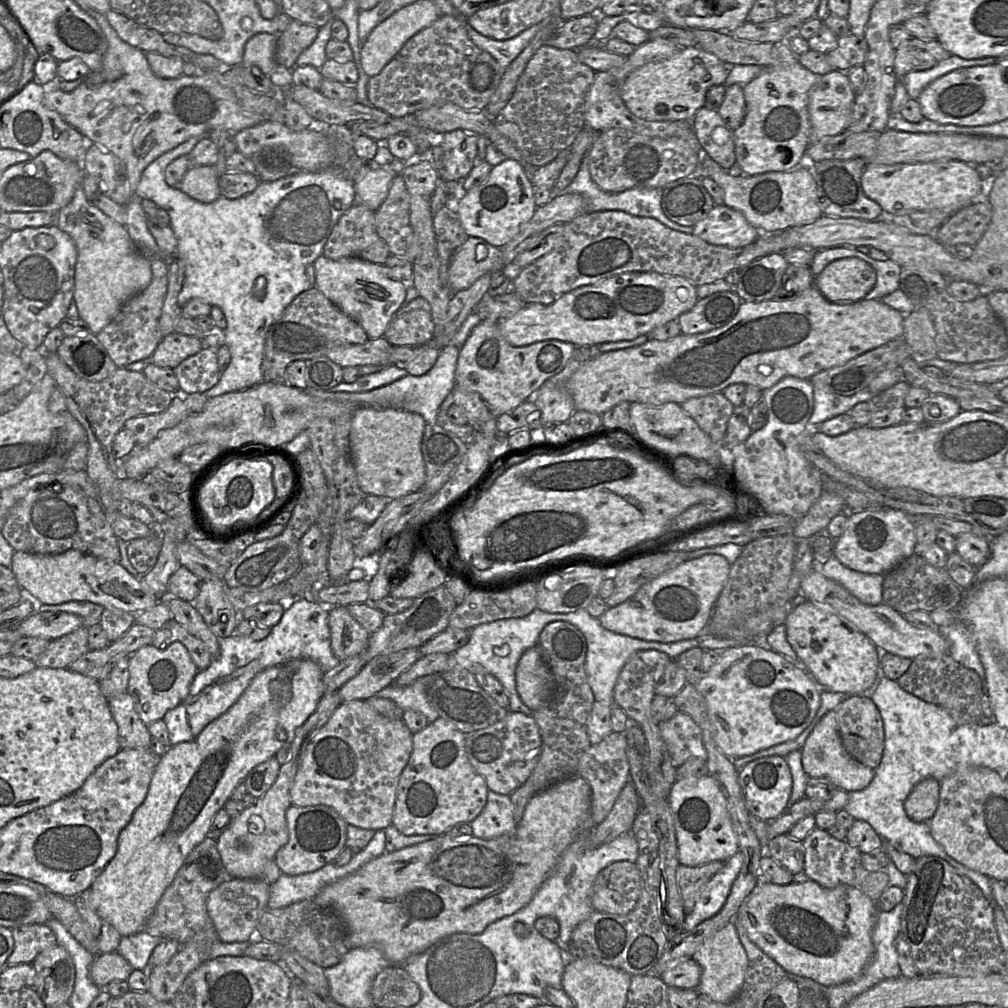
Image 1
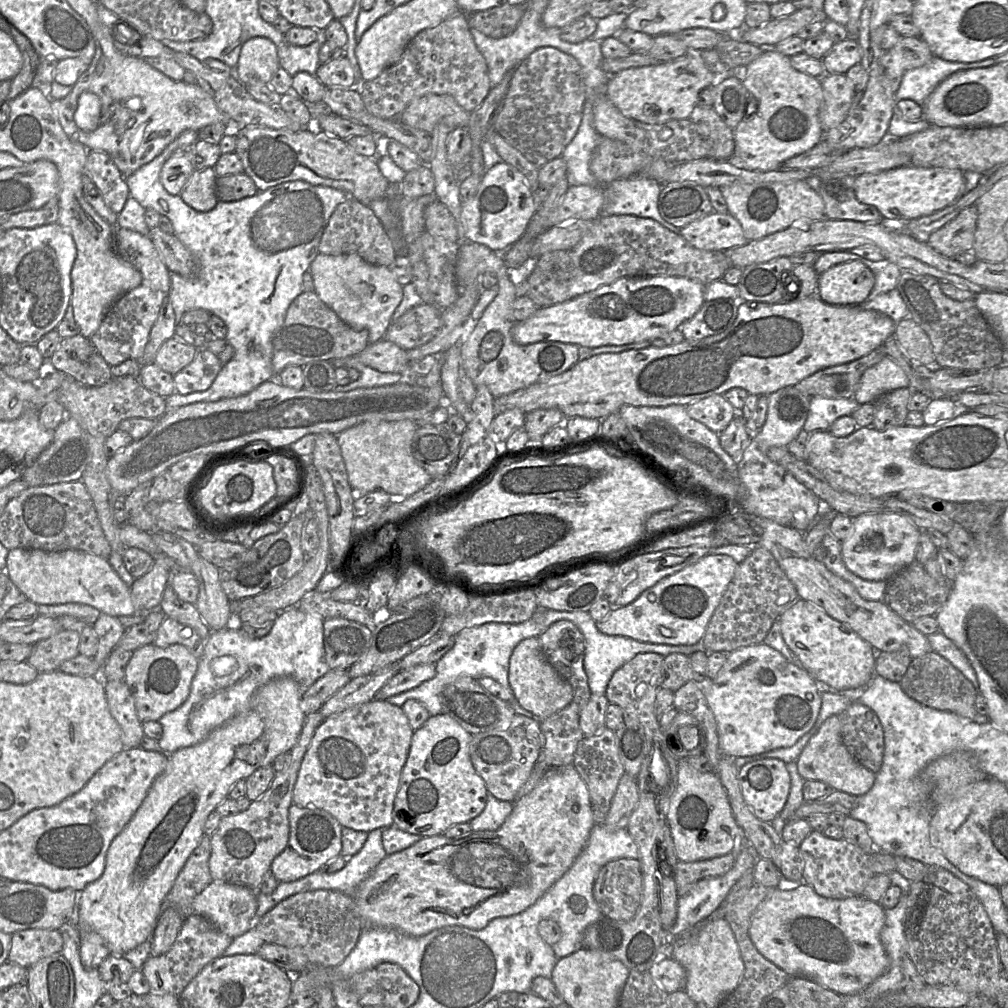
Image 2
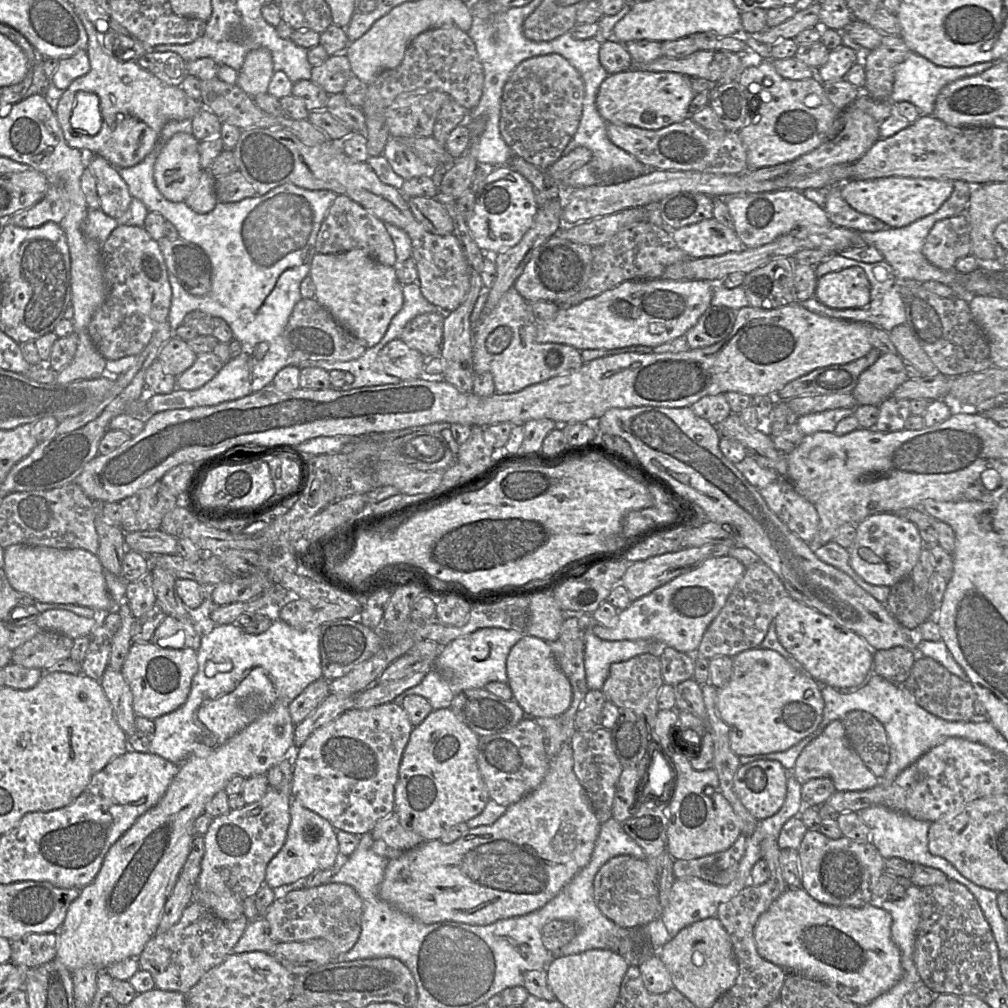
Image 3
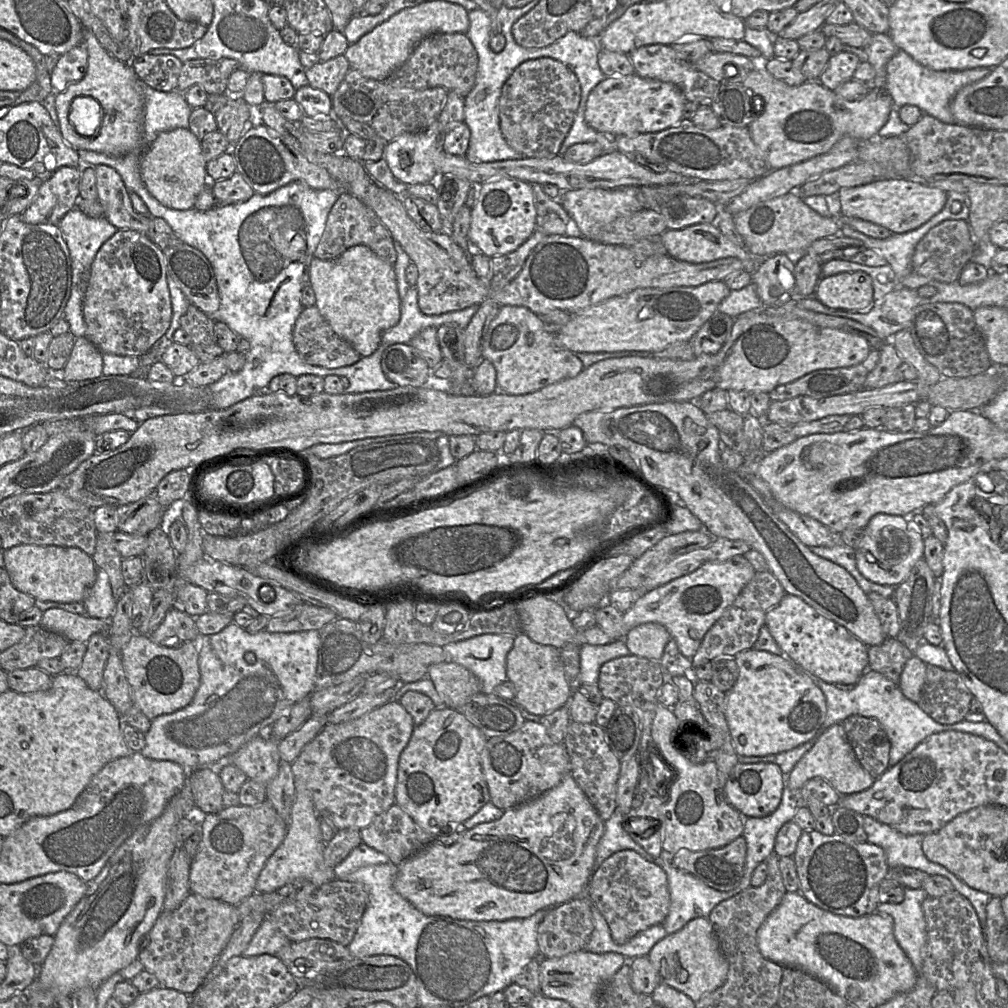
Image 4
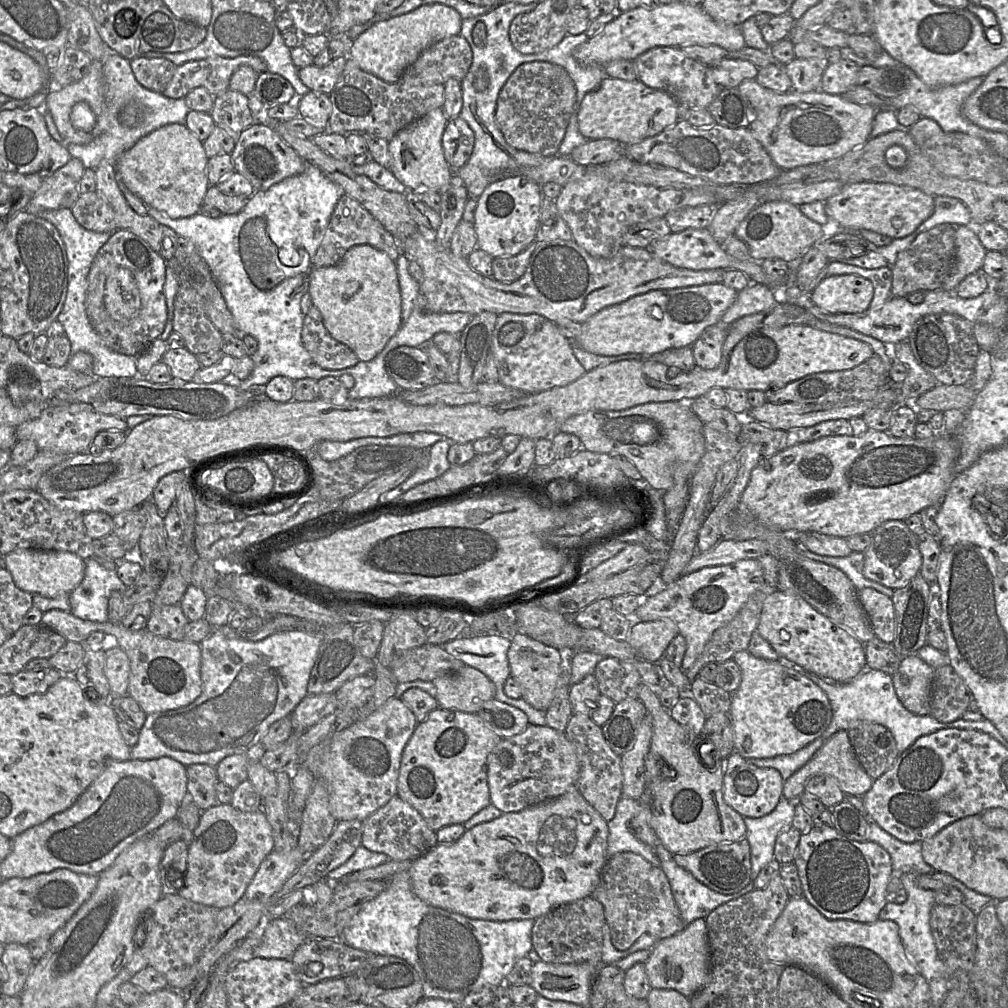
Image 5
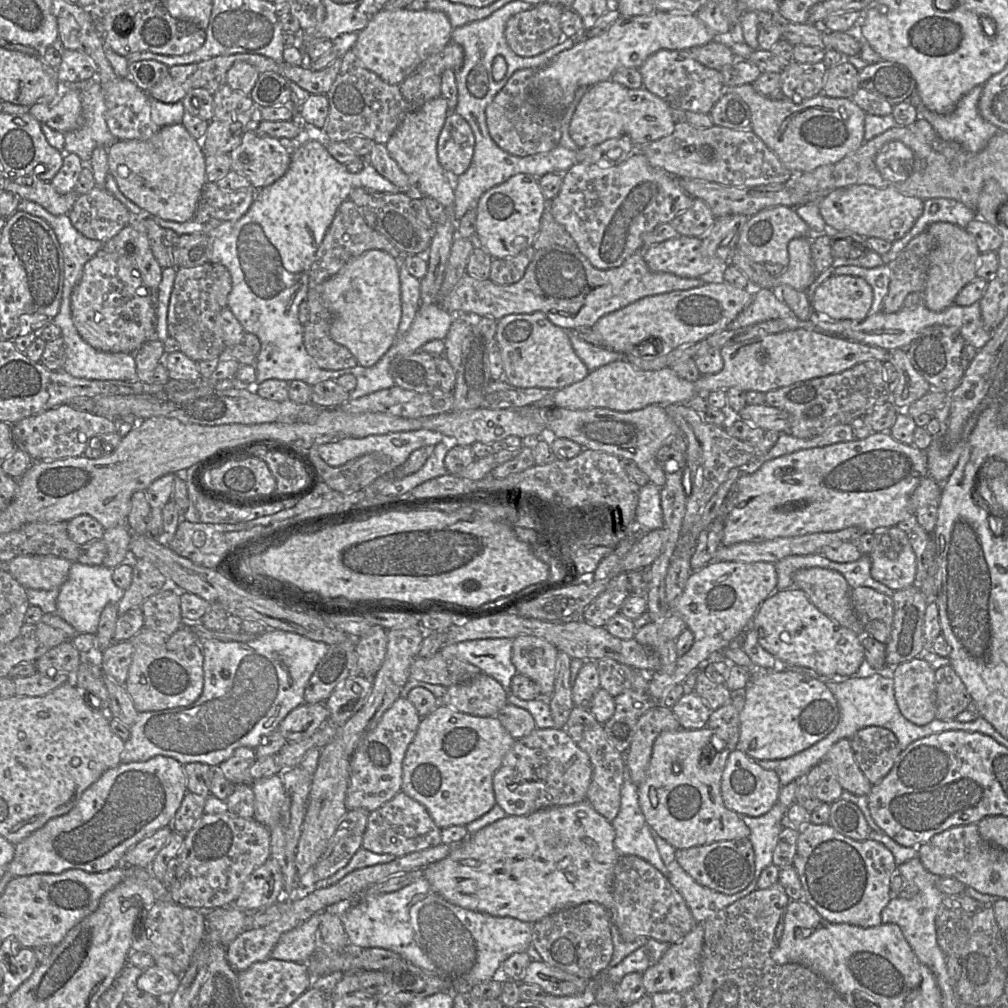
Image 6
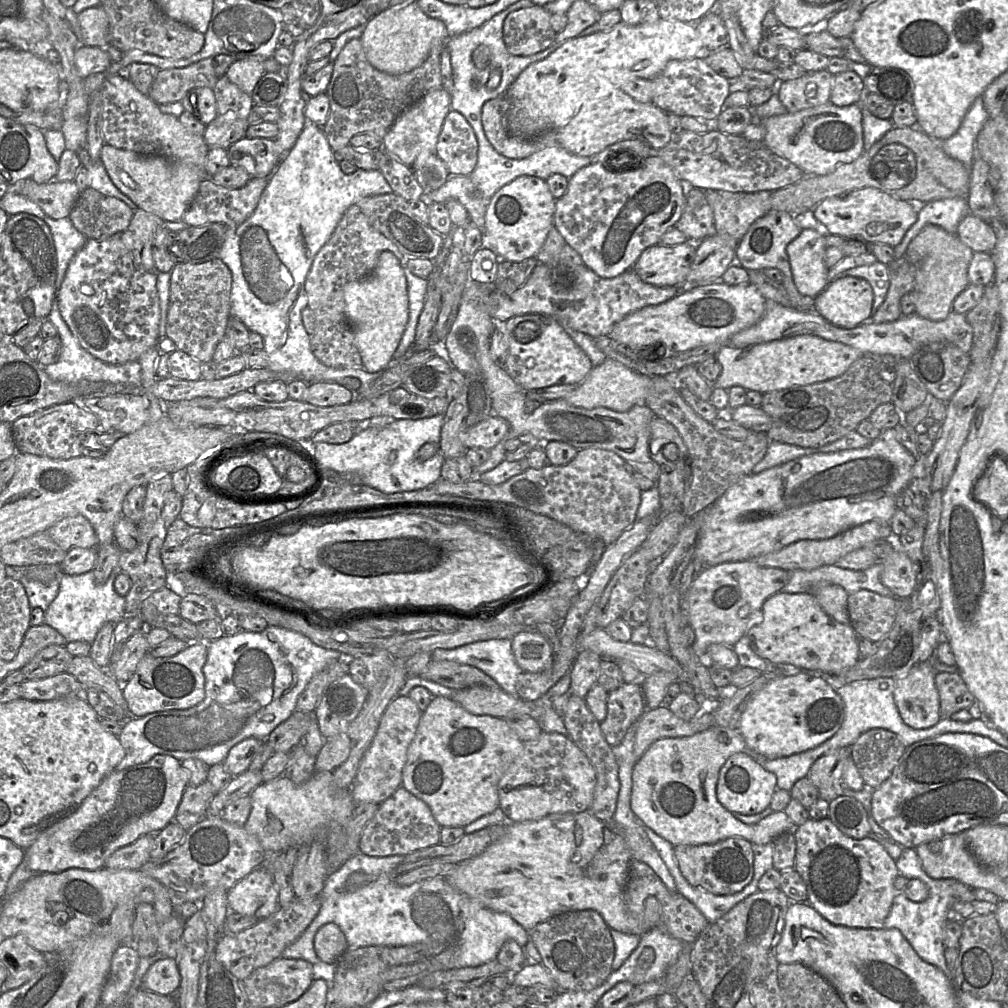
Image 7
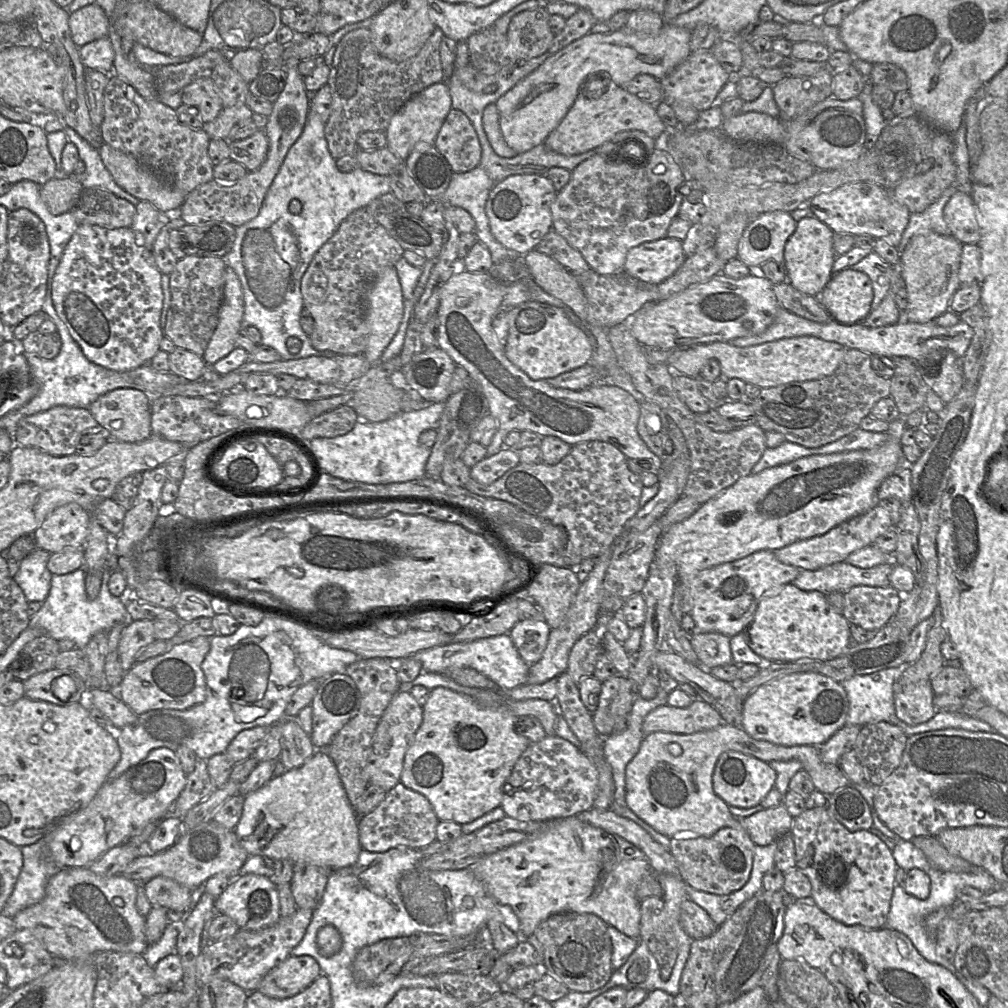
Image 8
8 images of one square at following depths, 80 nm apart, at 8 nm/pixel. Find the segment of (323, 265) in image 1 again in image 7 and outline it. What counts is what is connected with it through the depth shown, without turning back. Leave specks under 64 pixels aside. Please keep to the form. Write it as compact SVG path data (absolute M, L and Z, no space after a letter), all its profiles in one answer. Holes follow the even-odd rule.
M383 251L372 274L348 282L344 287L345 314L353 327L354 342L362 359L362 367L369 373L386 369L408 321L407 287L402 266L391 252Z

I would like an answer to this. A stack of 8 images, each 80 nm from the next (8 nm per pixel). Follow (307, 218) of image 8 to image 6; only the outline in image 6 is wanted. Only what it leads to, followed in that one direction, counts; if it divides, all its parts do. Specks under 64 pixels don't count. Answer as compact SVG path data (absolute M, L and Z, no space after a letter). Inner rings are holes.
M309 128L306 136L291 150L291 161L285 174L271 185L257 190L245 215L237 221L222 221L208 232L212 240L210 262L222 264L231 275L232 288L227 306L244 330L255 334L261 342L255 365L254 386L268 379L287 382L300 380L314 386L343 375L339 374L340 370L320 368L304 346L304 326L299 320L299 305L307 297L310 268L338 207L349 199L352 189L362 187L376 192L401 193L396 185L380 175L370 163L358 173L348 172L345 164L339 163L329 153L323 139L315 136Z

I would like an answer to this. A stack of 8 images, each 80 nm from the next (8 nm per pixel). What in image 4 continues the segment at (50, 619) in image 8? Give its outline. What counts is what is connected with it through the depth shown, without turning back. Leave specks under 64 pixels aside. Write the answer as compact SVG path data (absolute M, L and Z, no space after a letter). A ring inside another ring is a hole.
M97 568L96 579L82 601L86 615L93 618L111 620L117 601L113 598L109 576L103 569Z

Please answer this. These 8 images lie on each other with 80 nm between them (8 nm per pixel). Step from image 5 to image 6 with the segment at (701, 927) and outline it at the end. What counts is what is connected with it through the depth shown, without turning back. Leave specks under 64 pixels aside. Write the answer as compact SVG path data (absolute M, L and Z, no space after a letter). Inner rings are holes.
M697 923L680 942L670 944L661 959L642 974L646 995L693 989L699 981L704 924Z

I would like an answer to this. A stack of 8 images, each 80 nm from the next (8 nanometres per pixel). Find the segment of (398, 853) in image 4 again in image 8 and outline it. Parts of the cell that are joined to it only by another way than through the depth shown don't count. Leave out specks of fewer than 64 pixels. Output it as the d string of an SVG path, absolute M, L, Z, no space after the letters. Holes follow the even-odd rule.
M399 782L372 812L358 821L359 840L363 850L384 853L397 847L424 849L436 840L439 820L430 802L421 794Z

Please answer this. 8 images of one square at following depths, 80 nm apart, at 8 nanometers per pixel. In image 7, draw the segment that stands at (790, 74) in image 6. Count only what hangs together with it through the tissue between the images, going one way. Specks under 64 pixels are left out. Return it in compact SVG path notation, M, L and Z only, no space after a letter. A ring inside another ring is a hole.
M827 70L807 72L803 76L777 83L775 93L786 108L795 113L830 102L833 75Z

